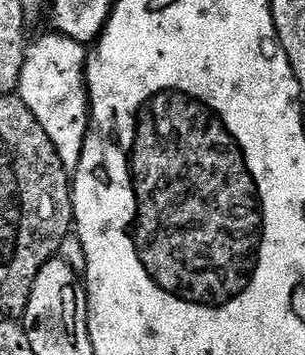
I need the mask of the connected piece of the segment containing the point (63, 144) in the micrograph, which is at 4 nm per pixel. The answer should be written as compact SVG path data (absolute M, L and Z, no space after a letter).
M58 32L50 33L26 47L17 95L53 142L61 164L67 171L73 172L80 164L90 124L90 99L86 86L89 52L86 45L71 37Z

